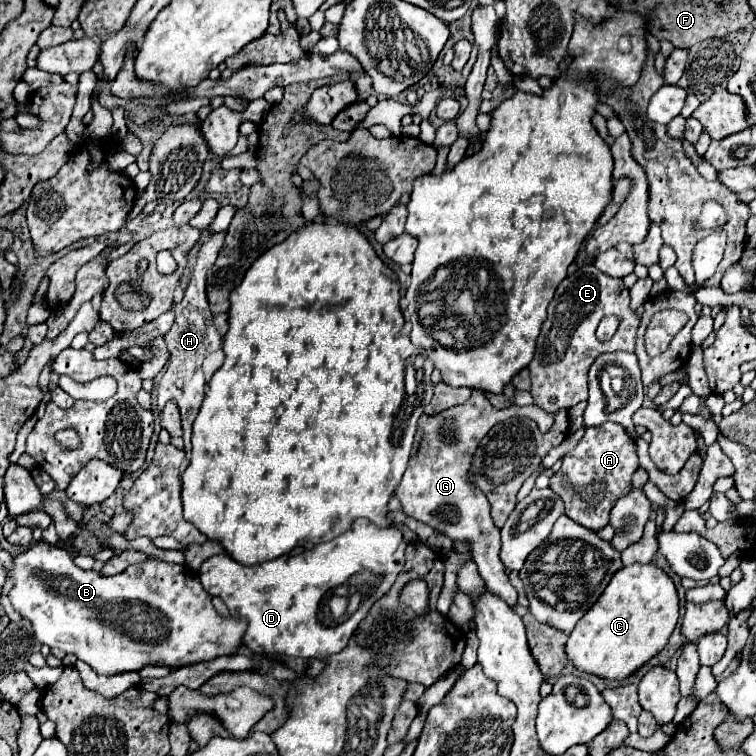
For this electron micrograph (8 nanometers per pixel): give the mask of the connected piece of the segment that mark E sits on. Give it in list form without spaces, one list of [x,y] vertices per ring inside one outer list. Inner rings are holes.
[[[585,264],[577,272],[569,274],[559,284],[549,304],[549,316],[537,342],[537,354],[529,366],[535,404],[545,412],[557,412],[559,408],[573,408],[575,404],[587,400],[587,374],[595,358],[617,350],[635,352],[639,324],[641,318],[629,306],[629,290],[623,286],[621,278],[603,274],[595,264]],[[611,314],[619,318],[617,334],[607,342],[599,342],[595,330],[601,318]]]

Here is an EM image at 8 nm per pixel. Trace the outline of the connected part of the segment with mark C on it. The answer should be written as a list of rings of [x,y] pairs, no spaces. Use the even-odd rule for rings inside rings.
[[[635,562],[615,572],[601,598],[575,624],[567,640],[567,656],[579,670],[625,680],[663,650],[677,620],[679,594],[673,580],[657,564]]]

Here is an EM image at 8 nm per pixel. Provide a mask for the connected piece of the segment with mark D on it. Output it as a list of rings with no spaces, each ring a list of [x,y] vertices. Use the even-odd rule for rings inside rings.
[[[357,520],[347,534],[337,536],[331,542],[317,544],[299,556],[279,556],[269,562],[255,566],[245,566],[233,560],[229,554],[219,554],[207,558],[199,568],[199,578],[203,588],[211,596],[223,598],[229,614],[247,622],[243,642],[255,654],[279,654],[295,658],[327,658],[341,652],[359,622],[369,614],[371,606],[387,594],[387,590],[397,580],[405,564],[405,540],[397,528],[377,528],[369,520]]]

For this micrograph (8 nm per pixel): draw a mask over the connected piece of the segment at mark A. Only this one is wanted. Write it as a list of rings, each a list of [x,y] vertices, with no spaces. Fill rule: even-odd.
[[[619,424],[589,426],[585,428],[585,434],[577,448],[573,448],[563,458],[559,472],[551,476],[549,488],[555,494],[563,496],[565,514],[571,520],[577,520],[579,524],[597,532],[599,528],[609,524],[609,510],[613,508],[615,500],[623,496],[623,492],[627,492],[637,468],[639,462],[635,454],[635,442]]]

